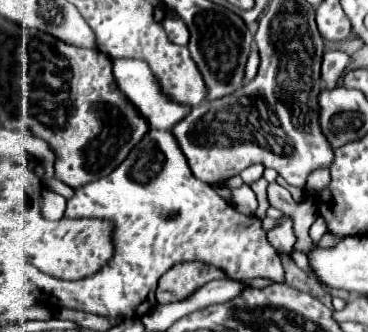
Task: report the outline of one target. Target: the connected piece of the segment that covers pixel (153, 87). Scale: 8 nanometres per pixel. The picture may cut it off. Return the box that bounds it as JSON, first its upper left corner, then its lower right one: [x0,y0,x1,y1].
[111,57,191,129]

